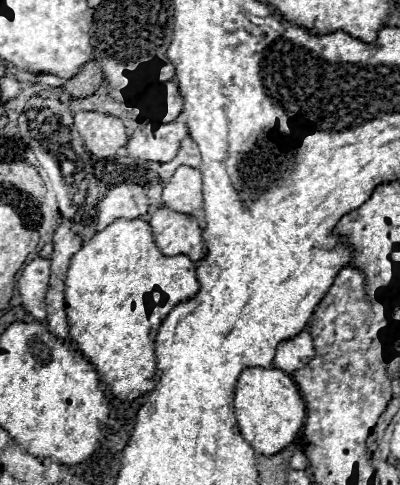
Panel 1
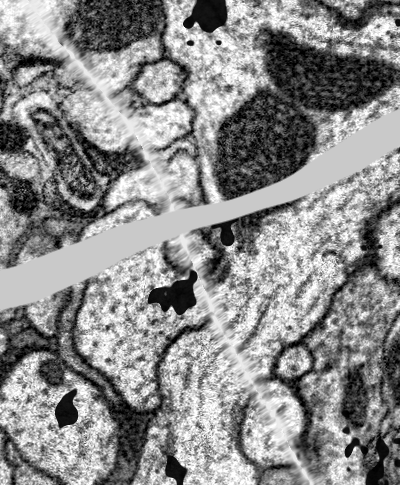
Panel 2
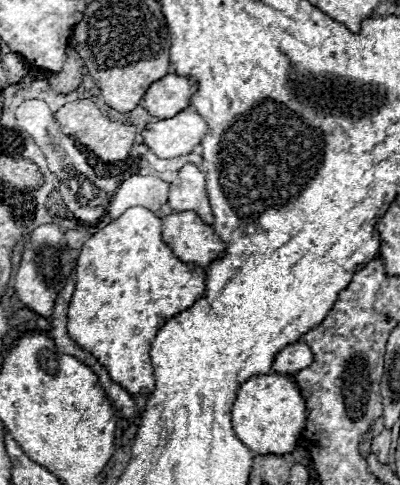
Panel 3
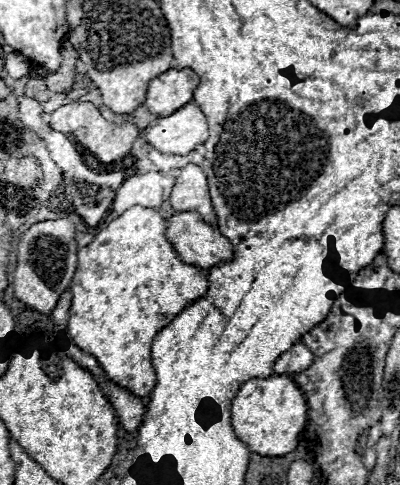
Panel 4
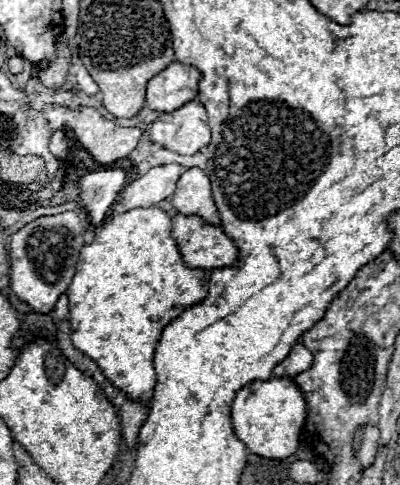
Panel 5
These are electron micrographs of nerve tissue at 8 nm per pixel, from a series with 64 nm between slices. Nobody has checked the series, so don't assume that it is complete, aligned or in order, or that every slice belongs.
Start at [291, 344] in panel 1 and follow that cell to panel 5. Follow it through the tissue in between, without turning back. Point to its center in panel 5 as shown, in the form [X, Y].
[300, 359]

